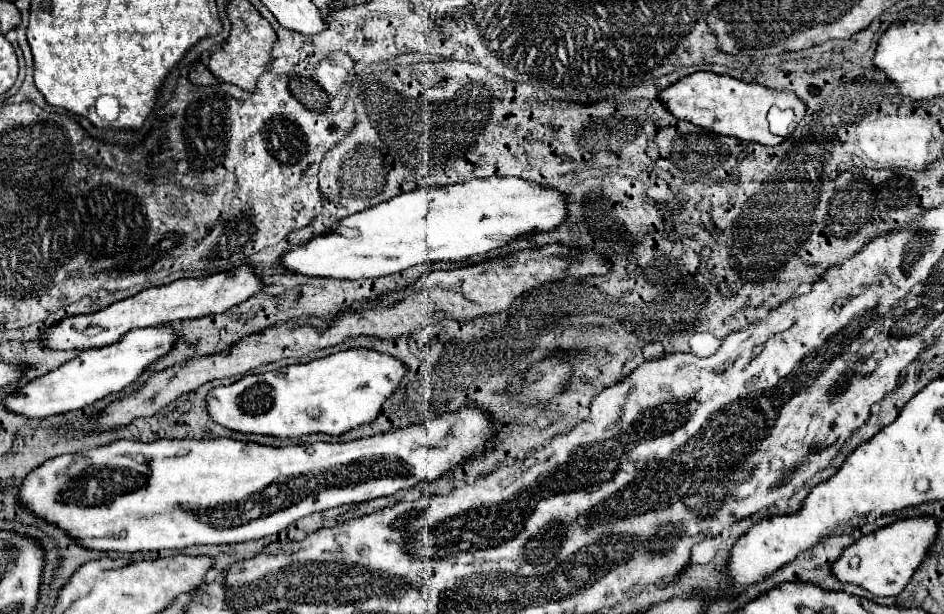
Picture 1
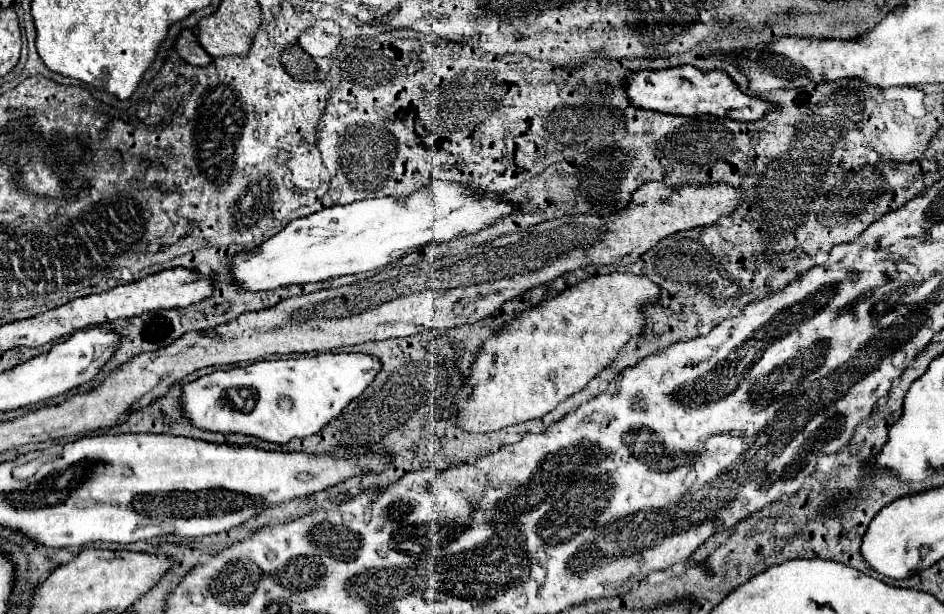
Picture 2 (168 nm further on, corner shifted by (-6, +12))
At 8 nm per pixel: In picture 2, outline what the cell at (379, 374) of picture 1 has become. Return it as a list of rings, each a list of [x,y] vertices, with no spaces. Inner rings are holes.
[[[322,352],[316,356],[300,356],[300,358],[280,358],[280,360],[260,360],[246,368],[232,368],[232,370],[218,370],[208,376],[202,376],[190,384],[182,386],[184,400],[184,416],[198,428],[216,430],[222,434],[236,432],[246,436],[256,436],[266,442],[286,444],[292,438],[304,438],[320,432],[328,422],[338,418],[348,402],[358,398],[376,378],[380,372],[382,362],[372,358],[372,354],[332,354]]]

